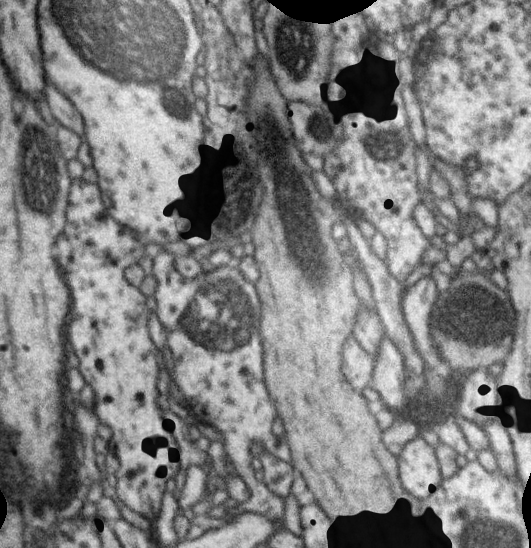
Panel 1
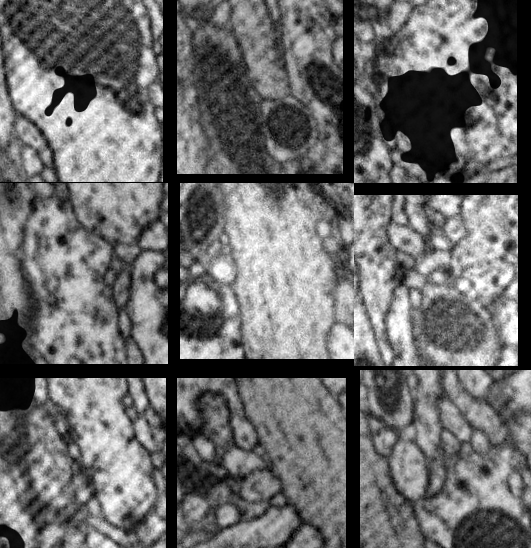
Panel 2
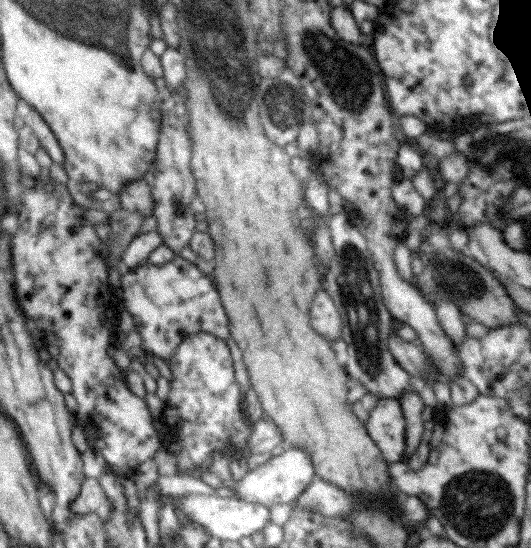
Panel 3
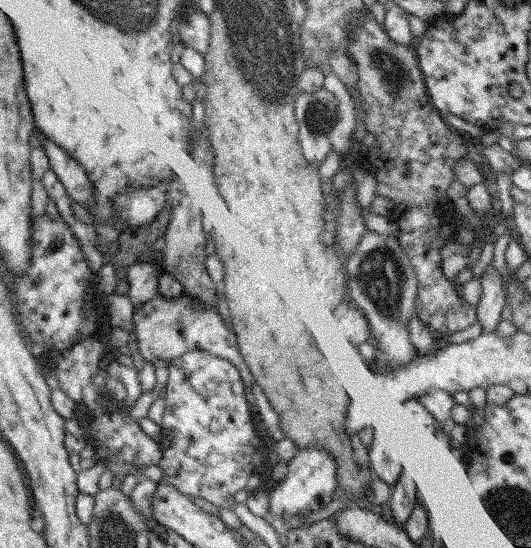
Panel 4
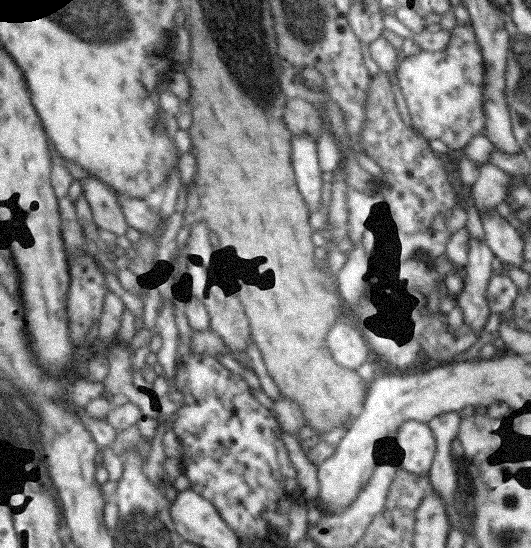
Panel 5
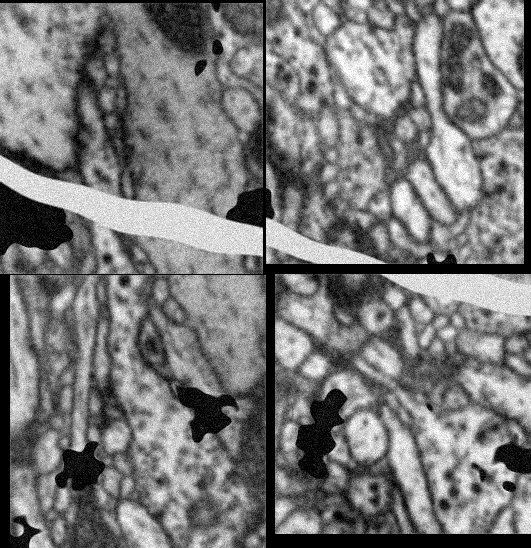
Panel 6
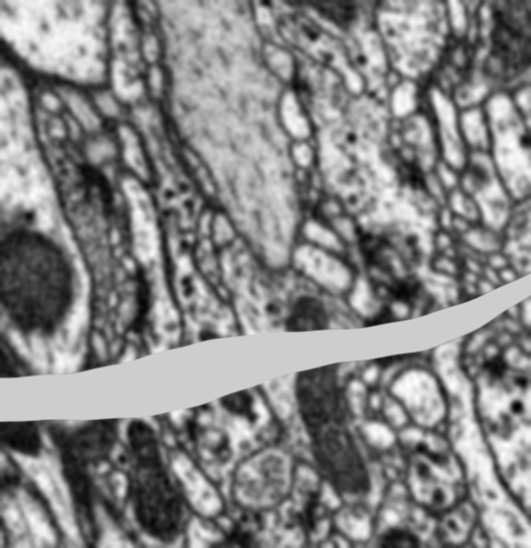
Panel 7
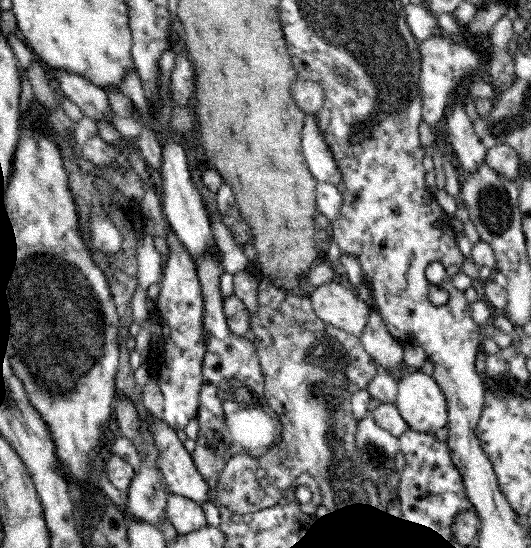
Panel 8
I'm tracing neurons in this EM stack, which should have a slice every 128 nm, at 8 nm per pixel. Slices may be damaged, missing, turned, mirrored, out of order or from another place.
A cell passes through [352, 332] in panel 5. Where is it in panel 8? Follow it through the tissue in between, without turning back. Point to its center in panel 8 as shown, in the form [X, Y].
[336, 304]

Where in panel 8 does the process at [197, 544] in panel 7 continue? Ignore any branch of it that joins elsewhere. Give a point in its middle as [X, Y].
[186, 516]

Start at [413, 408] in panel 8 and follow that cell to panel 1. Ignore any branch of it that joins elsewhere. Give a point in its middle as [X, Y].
[418, 465]

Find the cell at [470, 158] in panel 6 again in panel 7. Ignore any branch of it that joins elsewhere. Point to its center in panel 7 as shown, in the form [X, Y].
[512, 153]

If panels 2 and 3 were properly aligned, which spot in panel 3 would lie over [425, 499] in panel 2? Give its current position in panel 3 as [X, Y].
[412, 460]

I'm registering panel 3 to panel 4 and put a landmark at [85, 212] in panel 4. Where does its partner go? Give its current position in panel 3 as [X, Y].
[74, 191]

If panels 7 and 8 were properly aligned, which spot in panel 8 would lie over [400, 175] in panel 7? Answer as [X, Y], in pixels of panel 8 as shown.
[428, 215]

